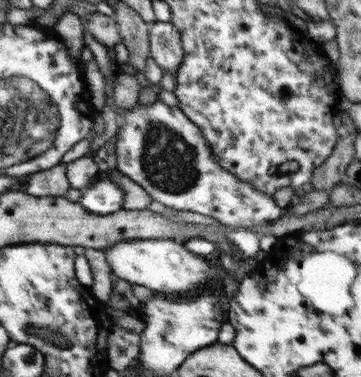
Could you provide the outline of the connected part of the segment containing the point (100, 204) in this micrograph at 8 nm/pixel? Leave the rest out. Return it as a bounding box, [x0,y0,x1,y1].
[81,178,124,215]

